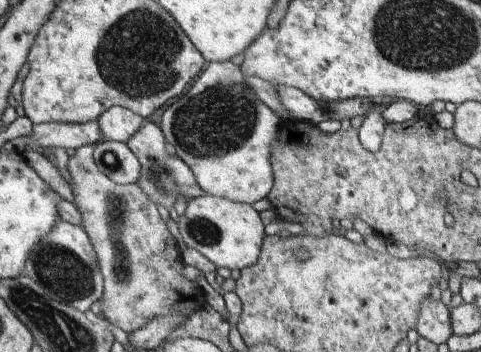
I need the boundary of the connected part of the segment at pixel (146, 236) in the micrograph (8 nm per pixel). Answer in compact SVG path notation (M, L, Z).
M89 144L78 149L69 157L67 170L71 176L73 196L76 197L75 206L81 212L81 227L88 232L93 247L96 248L97 261L104 276L104 296L100 299L103 315L115 326L125 333L134 333L143 328L147 322L152 322L159 316L177 314L183 318L189 318L194 312L203 312L203 296L195 294L195 284L183 278L183 264L179 262L179 252L173 236L169 234L165 222L159 216L159 222L147 216L149 210L145 210L141 204L135 204L131 198L147 198L148 194L138 183L121 185L113 182L113 179L105 175L95 160L96 144Z

